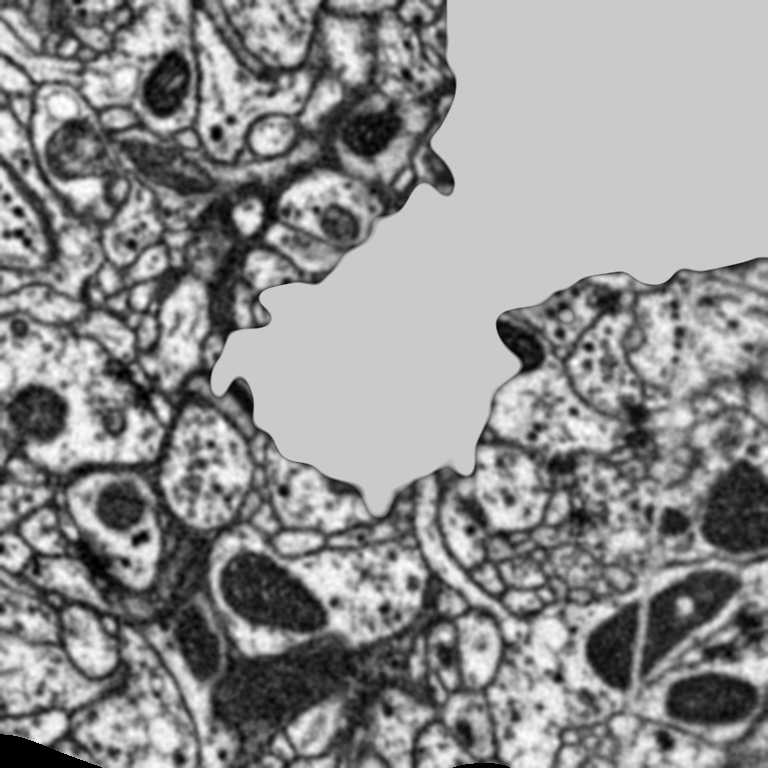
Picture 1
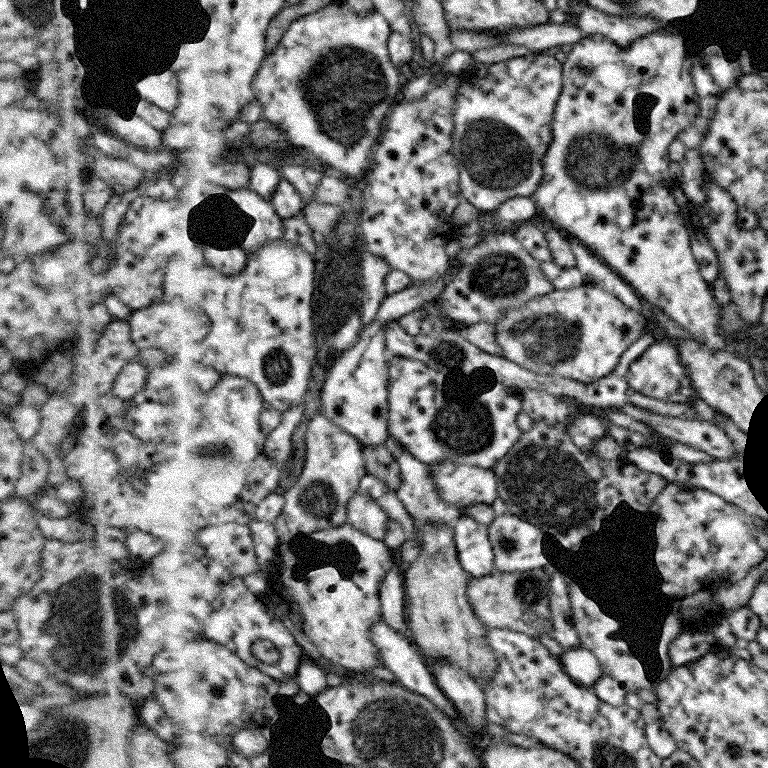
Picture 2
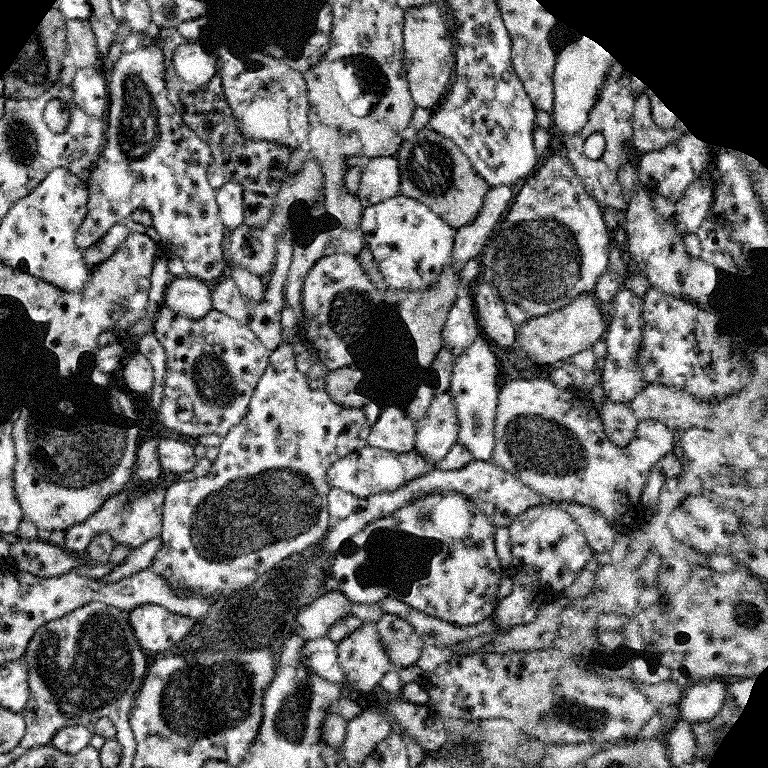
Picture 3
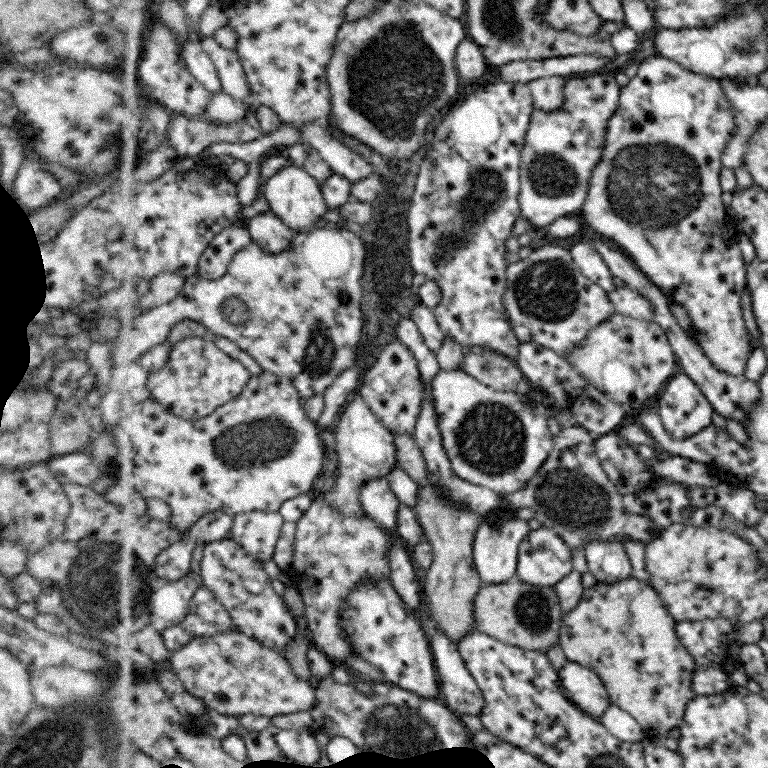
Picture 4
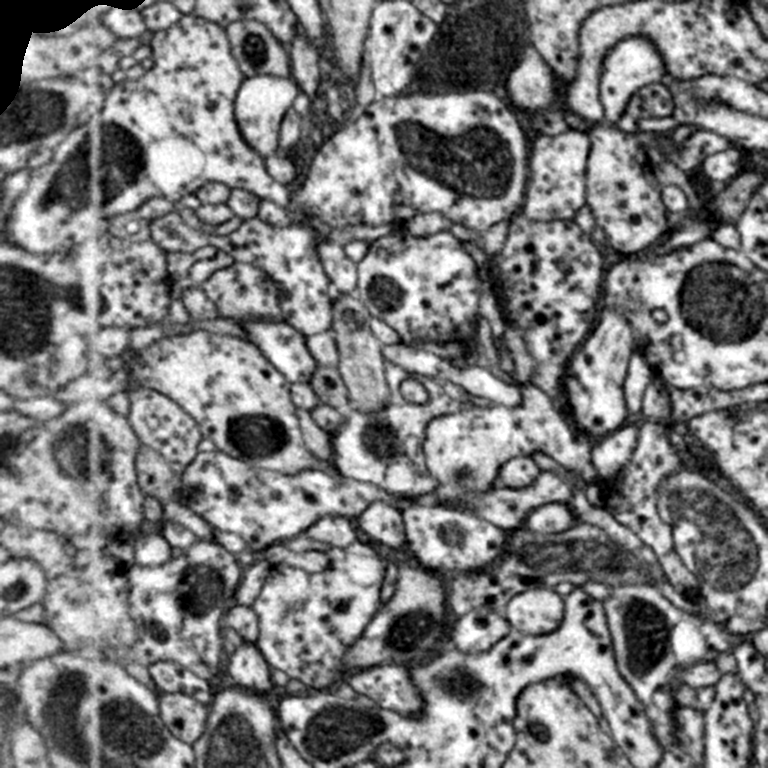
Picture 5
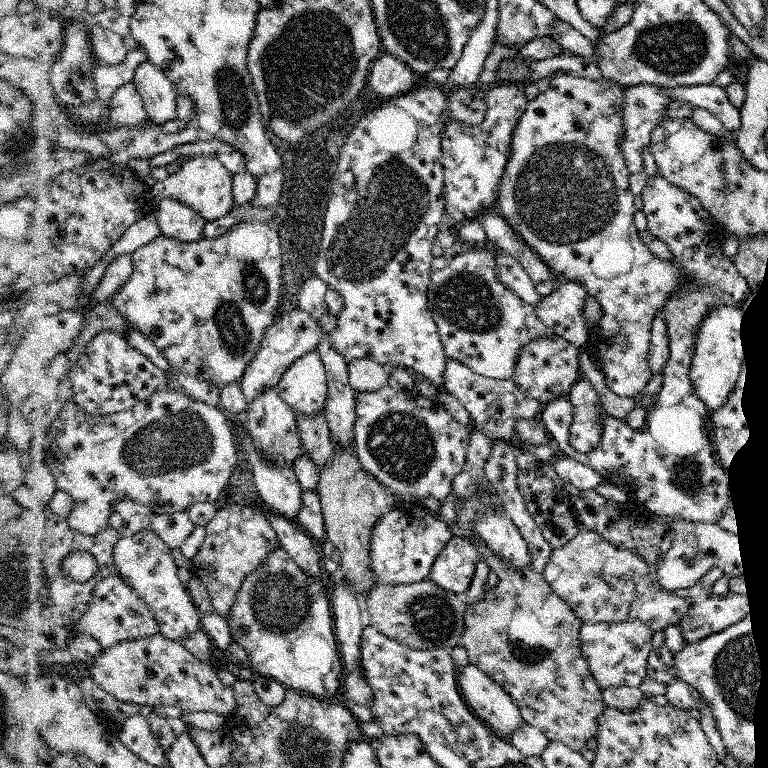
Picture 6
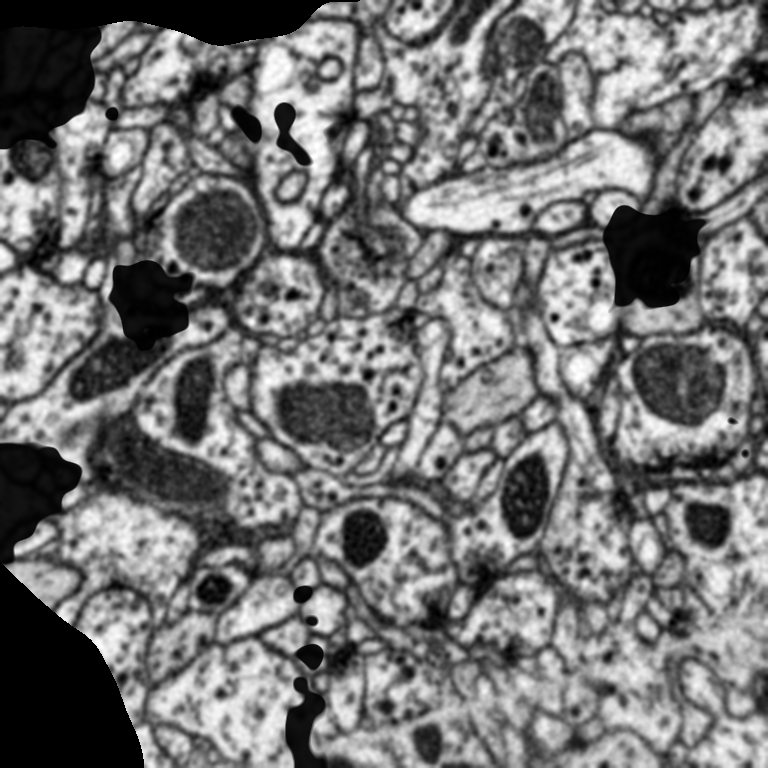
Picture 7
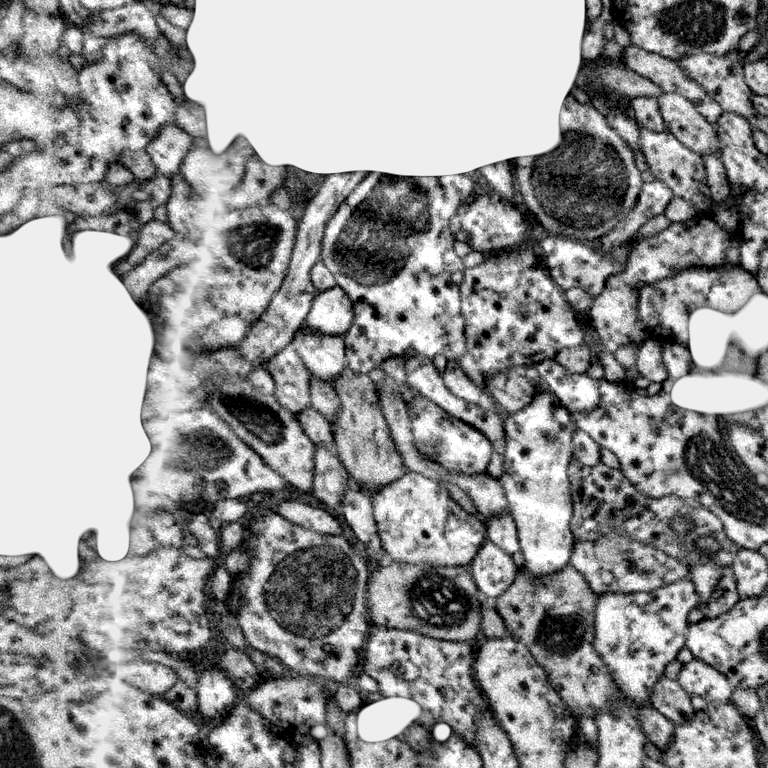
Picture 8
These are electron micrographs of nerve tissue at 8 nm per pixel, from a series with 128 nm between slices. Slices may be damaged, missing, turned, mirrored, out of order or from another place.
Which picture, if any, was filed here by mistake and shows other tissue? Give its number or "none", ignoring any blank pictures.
none

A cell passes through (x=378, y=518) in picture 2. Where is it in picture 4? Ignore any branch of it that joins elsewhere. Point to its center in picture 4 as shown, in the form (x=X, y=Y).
(x=380, y=504)

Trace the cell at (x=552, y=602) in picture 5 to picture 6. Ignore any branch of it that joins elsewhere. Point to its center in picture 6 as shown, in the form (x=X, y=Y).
(x=456, y=569)

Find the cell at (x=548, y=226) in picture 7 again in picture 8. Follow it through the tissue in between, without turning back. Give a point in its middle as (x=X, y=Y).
(x=502, y=529)

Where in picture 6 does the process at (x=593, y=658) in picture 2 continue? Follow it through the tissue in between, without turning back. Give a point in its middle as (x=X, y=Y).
(x=491, y=703)

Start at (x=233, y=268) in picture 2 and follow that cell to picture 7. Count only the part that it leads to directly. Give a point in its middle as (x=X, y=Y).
(x=323, y=608)

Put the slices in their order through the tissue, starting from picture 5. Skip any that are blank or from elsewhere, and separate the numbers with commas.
5, 1, 7, 8, 3, 6, 4, 2

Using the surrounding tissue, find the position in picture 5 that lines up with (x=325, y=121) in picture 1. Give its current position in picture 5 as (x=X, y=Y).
(x=481, y=636)

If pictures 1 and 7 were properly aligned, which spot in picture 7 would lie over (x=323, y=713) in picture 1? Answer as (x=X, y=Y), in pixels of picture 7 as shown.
(x=112, y=500)

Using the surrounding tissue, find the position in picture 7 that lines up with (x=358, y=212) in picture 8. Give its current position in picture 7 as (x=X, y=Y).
(x=307, y=437)

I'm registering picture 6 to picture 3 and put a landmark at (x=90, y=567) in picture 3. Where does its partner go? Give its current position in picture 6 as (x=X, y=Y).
(x=482, y=93)

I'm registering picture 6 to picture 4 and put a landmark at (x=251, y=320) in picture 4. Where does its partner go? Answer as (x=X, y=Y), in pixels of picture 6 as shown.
(x=162, y=323)

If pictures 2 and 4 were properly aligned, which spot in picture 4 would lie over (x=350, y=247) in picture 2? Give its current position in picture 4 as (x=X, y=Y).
(x=397, y=251)

